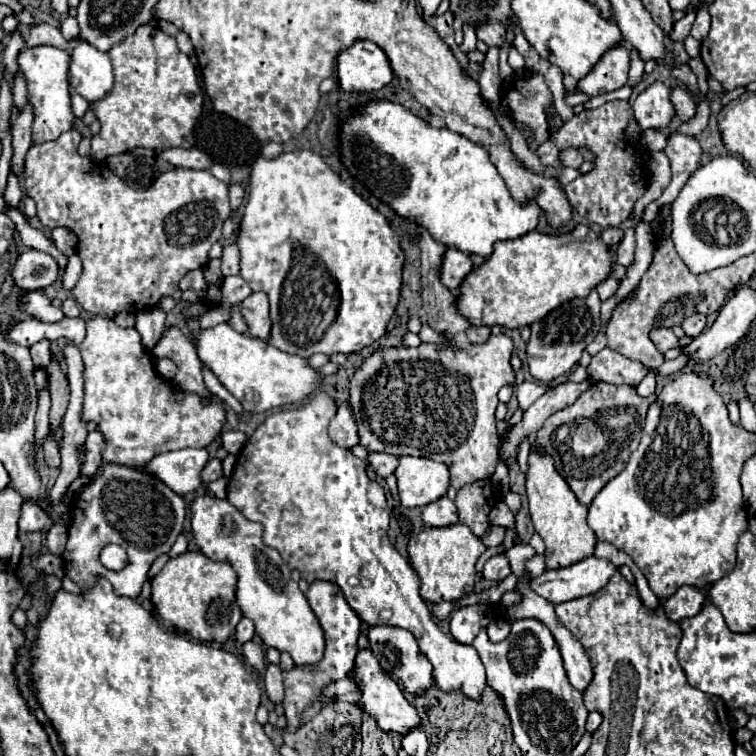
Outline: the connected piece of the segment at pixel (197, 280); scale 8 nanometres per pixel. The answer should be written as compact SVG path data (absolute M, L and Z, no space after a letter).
M194 269L194 271L188 271L182 281L180 281L180 289L182 291L204 291L206 289L206 281L204 281L204 271L202 269Z

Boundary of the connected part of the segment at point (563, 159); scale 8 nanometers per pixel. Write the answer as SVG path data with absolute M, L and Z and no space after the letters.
M566 147L566 149L562 149L560 151L560 163L562 165L566 165L566 167L580 167L582 165L582 157L580 157L580 153L578 153L578 149L576 147Z

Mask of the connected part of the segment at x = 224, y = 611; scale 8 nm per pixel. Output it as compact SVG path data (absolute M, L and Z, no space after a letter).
M186 551L176 559L168 559L164 569L152 579L152 605L156 607L162 623L170 631L186 633L196 641L218 641L224 643L242 619L242 611L236 605L236 571L226 561L212 561L200 551Z

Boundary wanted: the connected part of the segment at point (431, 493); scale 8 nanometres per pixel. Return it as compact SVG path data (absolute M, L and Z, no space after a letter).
M400 457L396 477L404 507L426 507L444 497L450 487L448 465L426 457Z

